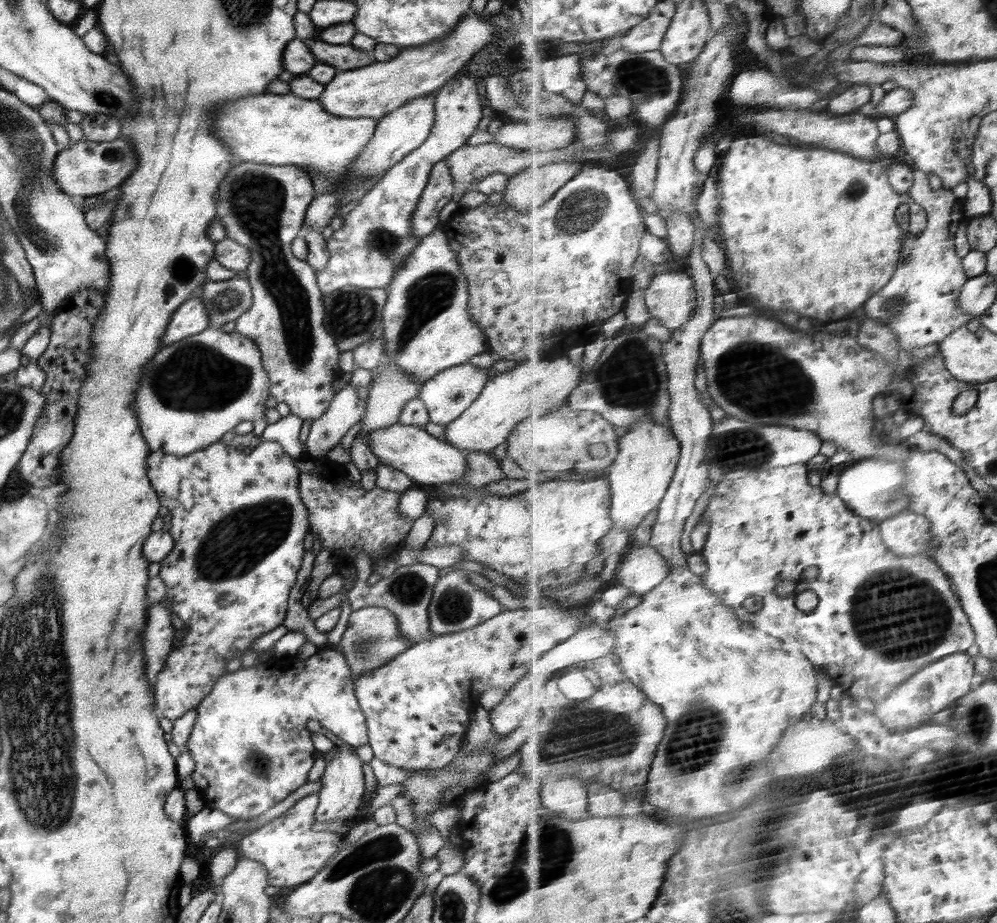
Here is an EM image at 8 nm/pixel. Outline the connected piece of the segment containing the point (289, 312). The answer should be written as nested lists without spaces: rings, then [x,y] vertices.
[[[242,161],[240,165],[230,168],[226,178],[220,182],[216,204],[216,218],[224,226],[227,238],[250,249],[251,261],[243,276],[250,283],[253,302],[251,308],[235,322],[235,331],[254,340],[260,349],[272,398],[278,403],[288,404],[291,413],[302,420],[316,420],[328,410],[336,394],[332,383],[342,374],[339,368],[341,350],[323,323],[326,310],[314,268],[305,260],[296,258],[292,252],[292,241],[301,235],[308,205],[314,198],[313,184],[313,179],[306,174],[306,168]]]

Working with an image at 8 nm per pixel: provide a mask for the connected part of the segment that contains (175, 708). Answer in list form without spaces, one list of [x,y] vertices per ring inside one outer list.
[[[219,441],[210,444],[207,448],[191,452],[187,455],[170,455],[162,451],[151,452],[146,460],[146,474],[150,479],[152,488],[158,495],[161,506],[169,509],[172,515],[170,522],[172,527],[169,533],[174,539],[174,548],[170,554],[162,560],[159,577],[166,585],[166,599],[161,602],[164,608],[170,612],[176,613],[185,624],[186,634],[180,640],[180,647],[170,650],[166,663],[162,671],[158,672],[156,685],[154,685],[155,708],[160,717],[169,718],[171,721],[180,718],[190,709],[196,708],[200,701],[211,691],[214,683],[220,676],[226,673],[225,663],[230,658],[241,658],[241,655],[250,651],[250,646],[256,638],[274,630],[277,626],[282,625],[286,616],[288,594],[297,579],[296,574],[300,570],[303,558],[303,542],[306,534],[309,533],[310,524],[308,522],[308,510],[302,502],[300,492],[298,492],[298,466],[293,458],[290,458],[281,448],[280,444],[263,441],[253,449],[246,451],[237,450],[234,446],[226,446]]]

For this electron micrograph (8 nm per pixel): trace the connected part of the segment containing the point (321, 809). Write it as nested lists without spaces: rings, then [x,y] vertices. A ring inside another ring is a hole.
[[[343,740],[334,744],[334,747],[336,748],[336,754],[334,754],[330,762],[326,763],[324,773],[319,780],[321,788],[319,788],[317,793],[319,803],[315,813],[315,820],[317,823],[322,824],[334,819],[342,819],[343,821],[353,819],[366,793],[362,770],[363,762],[360,760],[360,757],[350,750],[350,745]]]

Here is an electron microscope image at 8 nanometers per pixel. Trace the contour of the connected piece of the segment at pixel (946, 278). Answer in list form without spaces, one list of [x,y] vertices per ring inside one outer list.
[[[915,168],[915,174],[916,180],[909,193],[929,212],[929,226],[926,227],[924,234],[910,239],[910,244],[906,244],[906,248],[902,251],[897,274],[893,276],[888,286],[878,292],[878,296],[873,296],[873,299],[869,301],[870,304],[865,305],[868,318],[877,319],[882,325],[892,328],[897,340],[901,343],[900,348],[906,351],[910,348],[945,343],[954,332],[981,318],[965,312],[961,305],[962,290],[971,278],[966,271],[963,258],[958,256],[958,250],[956,250],[956,232],[952,232],[954,212],[958,212],[958,228],[960,228],[960,224],[964,222],[964,216],[967,216],[964,214],[967,204],[964,204],[963,198],[956,196],[953,189],[942,186],[938,190],[933,190],[927,172]]]

